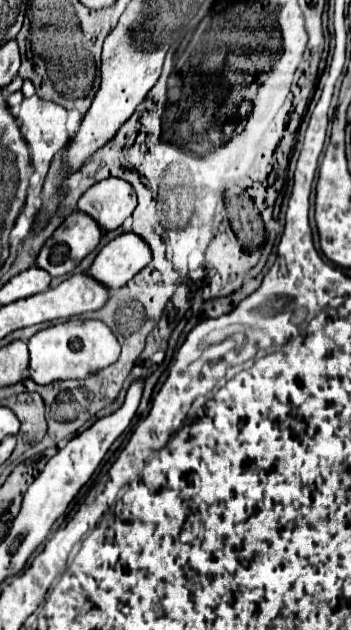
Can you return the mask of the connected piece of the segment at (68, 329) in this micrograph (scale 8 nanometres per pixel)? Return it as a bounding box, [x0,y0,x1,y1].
[29,320,121,384]

